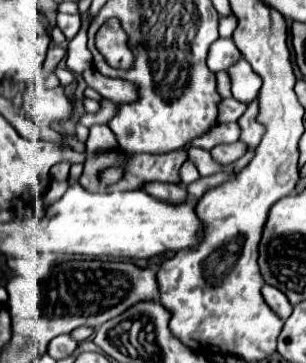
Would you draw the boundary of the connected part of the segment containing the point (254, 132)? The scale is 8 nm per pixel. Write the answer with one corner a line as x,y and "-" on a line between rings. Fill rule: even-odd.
258,97
250,103
246,113
238,121
240,127
242,127
242,137
240,139
248,145
248,149
254,149
264,135
264,127
256,121
256,117
258,117

